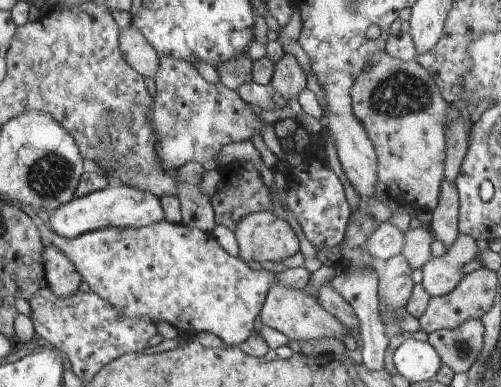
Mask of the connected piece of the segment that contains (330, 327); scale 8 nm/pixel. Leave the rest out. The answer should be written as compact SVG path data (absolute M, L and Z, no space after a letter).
M276 282L271 284L265 304L261 308L260 320L264 326L274 328L282 332L290 340L312 340L320 338L334 338L344 342L344 336L349 334L356 340L358 347L362 346L360 334L353 334L350 327L341 324L337 319L314 295L310 295L302 288L290 288L289 285Z

